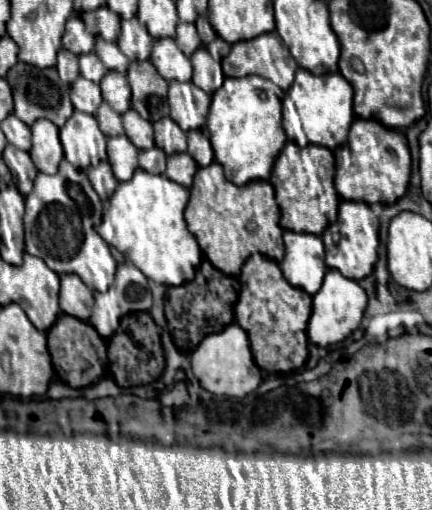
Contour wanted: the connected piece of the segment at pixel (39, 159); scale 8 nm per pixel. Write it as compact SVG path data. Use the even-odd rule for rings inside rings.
M39 119L31 127L31 131L33 131L33 147L29 153L31 153L35 167L43 173L55 173L63 159L59 129L51 121Z

